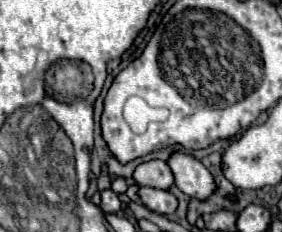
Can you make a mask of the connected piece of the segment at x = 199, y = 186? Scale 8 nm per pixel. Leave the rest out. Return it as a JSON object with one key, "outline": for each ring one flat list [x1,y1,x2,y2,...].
{"outline":[[176,153,170,157,168,165,170,165,174,179,176,179,174,185,188,197,206,201,216,191,212,173,198,159,184,155,184,153]]}

